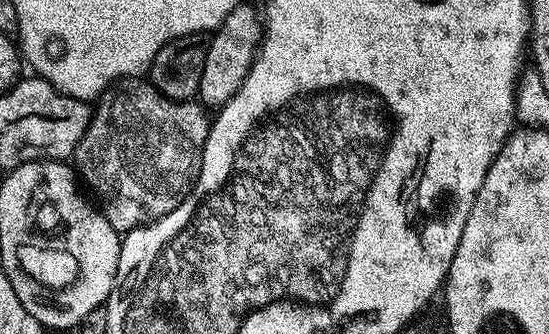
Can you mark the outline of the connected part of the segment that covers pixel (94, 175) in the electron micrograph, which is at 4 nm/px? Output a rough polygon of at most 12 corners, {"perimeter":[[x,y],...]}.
{"perimeter":[[142,76],[93,107],[72,162],[114,230],[190,195],[212,121]]}

